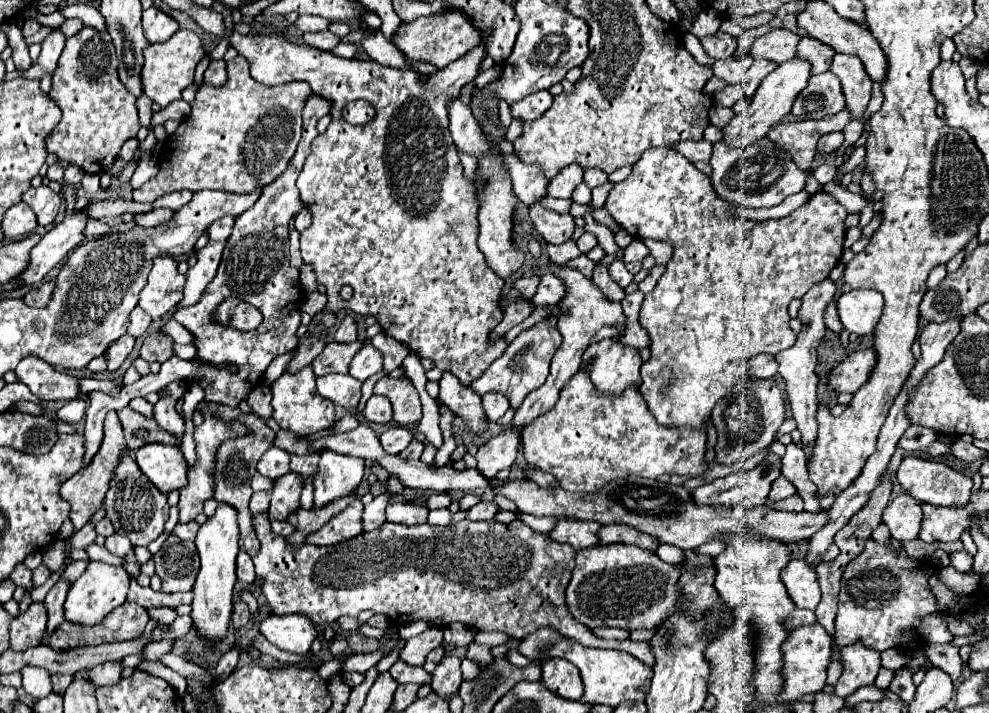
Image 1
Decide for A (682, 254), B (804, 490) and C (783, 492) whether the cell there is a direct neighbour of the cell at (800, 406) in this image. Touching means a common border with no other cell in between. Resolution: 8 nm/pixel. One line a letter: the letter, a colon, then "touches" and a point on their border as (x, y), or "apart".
A: touches (813, 285)
B: touches (803, 453)
C: apart

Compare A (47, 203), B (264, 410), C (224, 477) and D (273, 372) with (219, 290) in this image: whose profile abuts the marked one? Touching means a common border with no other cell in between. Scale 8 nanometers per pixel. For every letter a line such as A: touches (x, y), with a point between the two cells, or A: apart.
A: apart
B: touches (253, 388)
C: touches (223, 405)
D: touches (273, 360)

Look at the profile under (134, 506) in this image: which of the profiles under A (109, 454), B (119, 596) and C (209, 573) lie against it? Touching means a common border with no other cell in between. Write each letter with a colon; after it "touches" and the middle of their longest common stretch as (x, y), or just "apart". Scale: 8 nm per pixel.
A: touches (114, 475)
B: apart
C: apart

